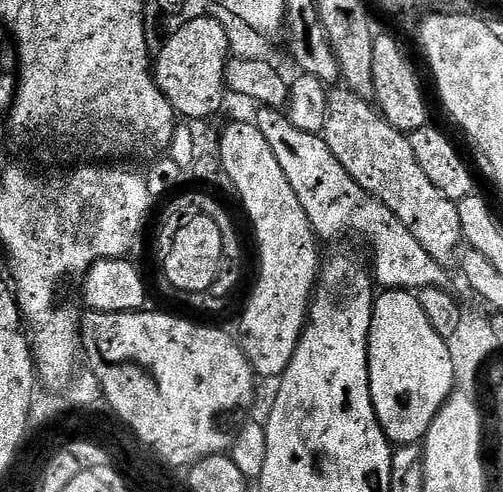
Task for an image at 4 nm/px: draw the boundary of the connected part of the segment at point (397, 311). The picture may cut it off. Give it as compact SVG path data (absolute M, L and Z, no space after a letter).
M384 290L373 299L368 335L368 377L376 417L389 441L396 446L420 444L430 430L430 422L434 422L438 410L442 410L457 385L449 341L434 330L419 305L418 296L411 291Z

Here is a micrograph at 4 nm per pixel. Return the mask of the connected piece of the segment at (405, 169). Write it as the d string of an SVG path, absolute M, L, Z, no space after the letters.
M343 86L333 87L328 93L326 126L322 135L334 158L342 162L346 174L350 174L350 178L354 178L354 182L358 182L358 186L362 186L362 190L369 192L375 200L381 200L396 215L398 222L402 222L402 226L406 226L406 230L410 230L410 234L418 238L418 246L422 246L422 250L426 250L430 258L434 258L439 264L451 265L451 260L456 256L456 247L461 247L464 238L462 222L456 209L457 201L446 198L446 194L442 194L442 190L438 190L438 186L434 186L434 182L426 178L422 166L418 166L414 158L408 136L385 120L369 101L358 98L358 94Z

